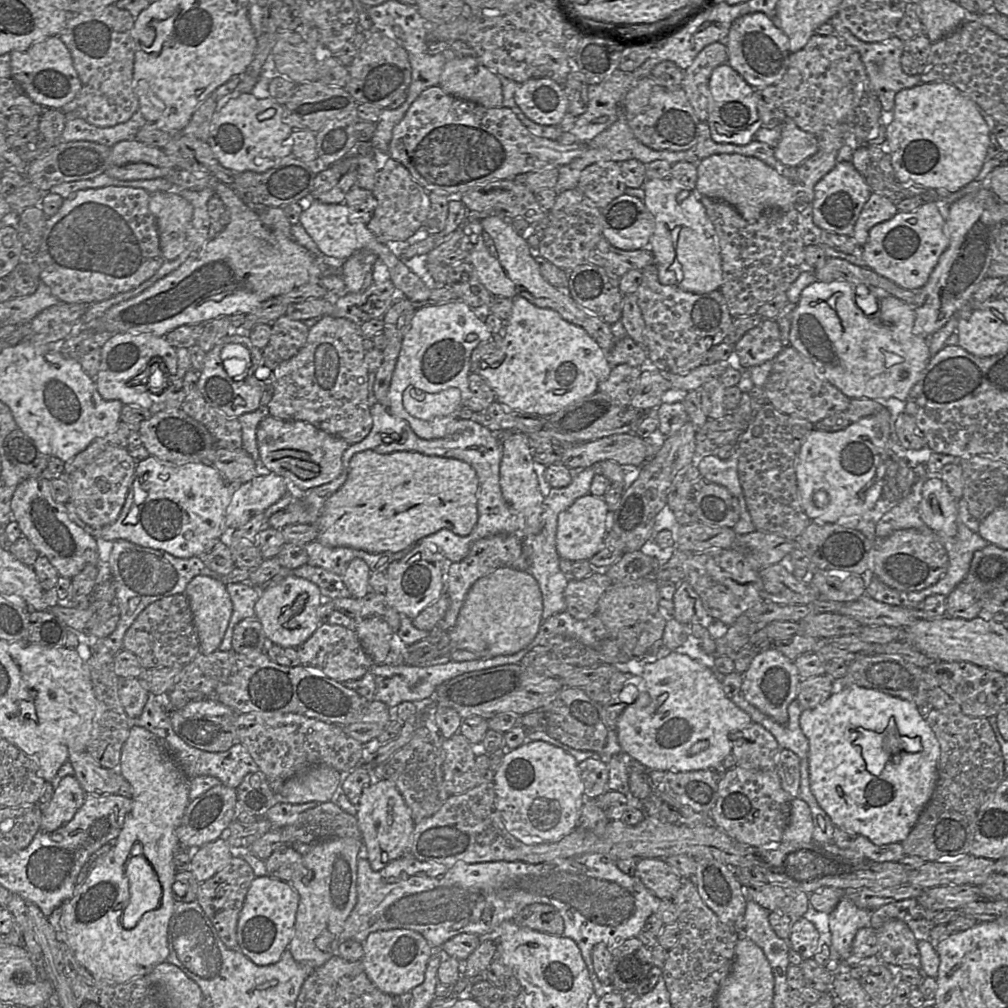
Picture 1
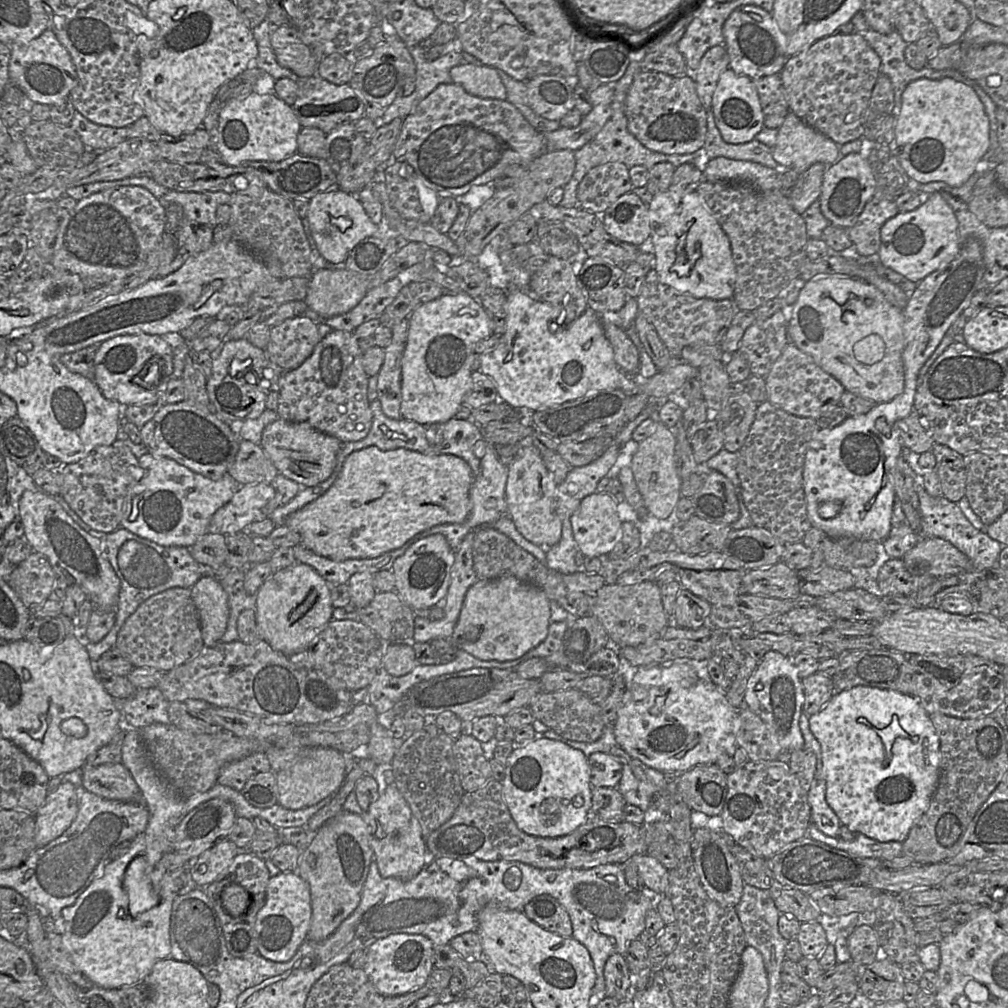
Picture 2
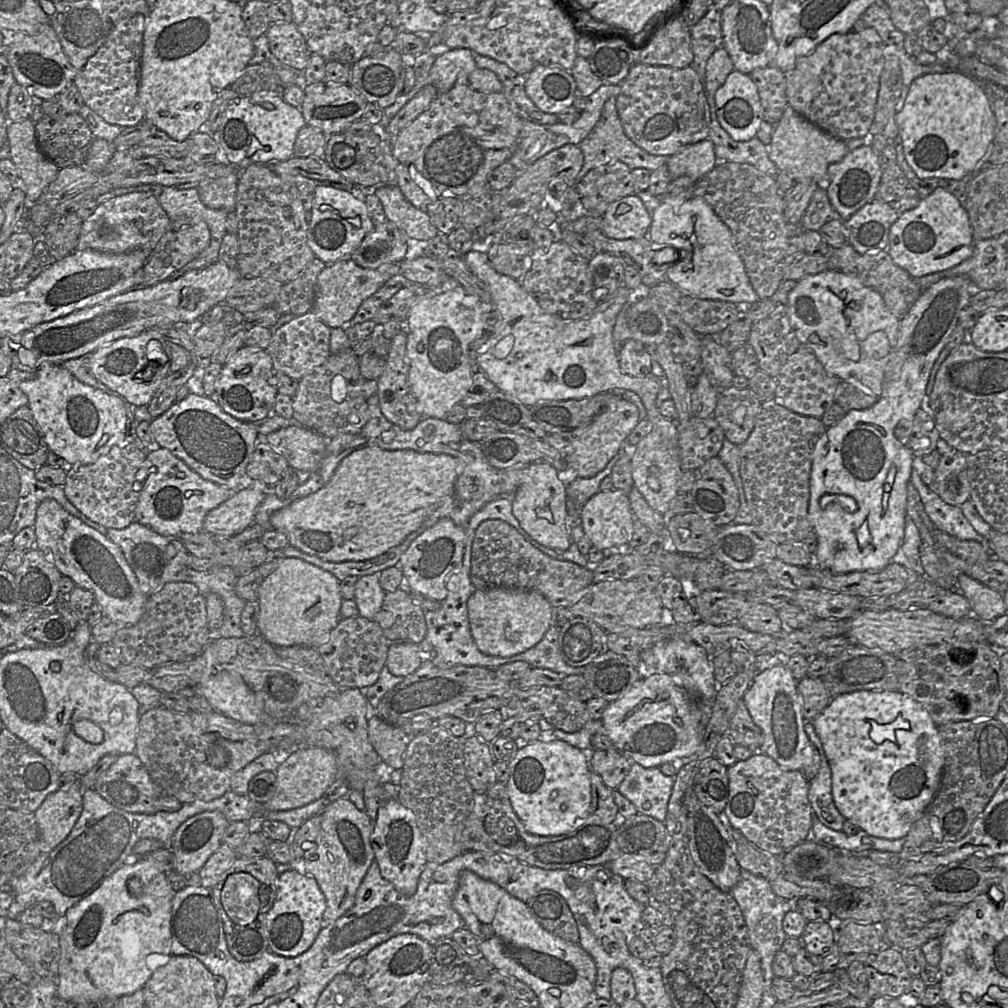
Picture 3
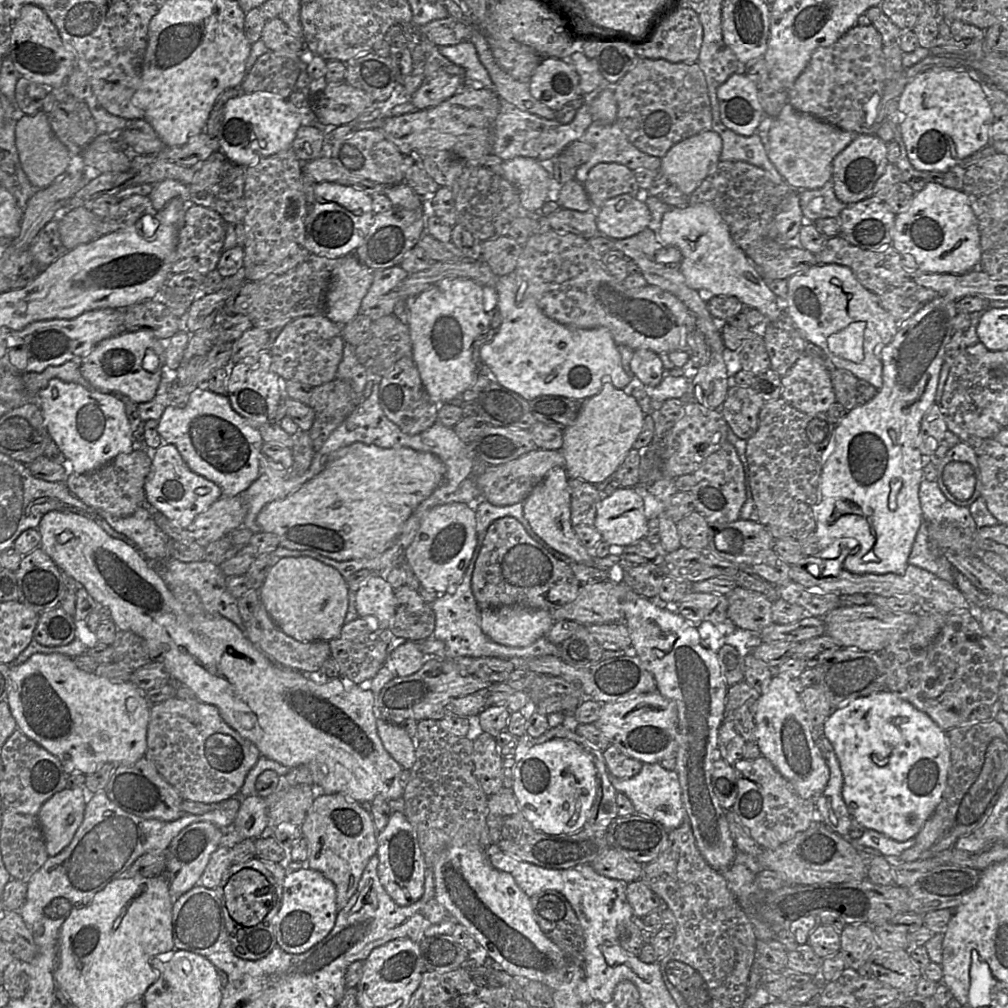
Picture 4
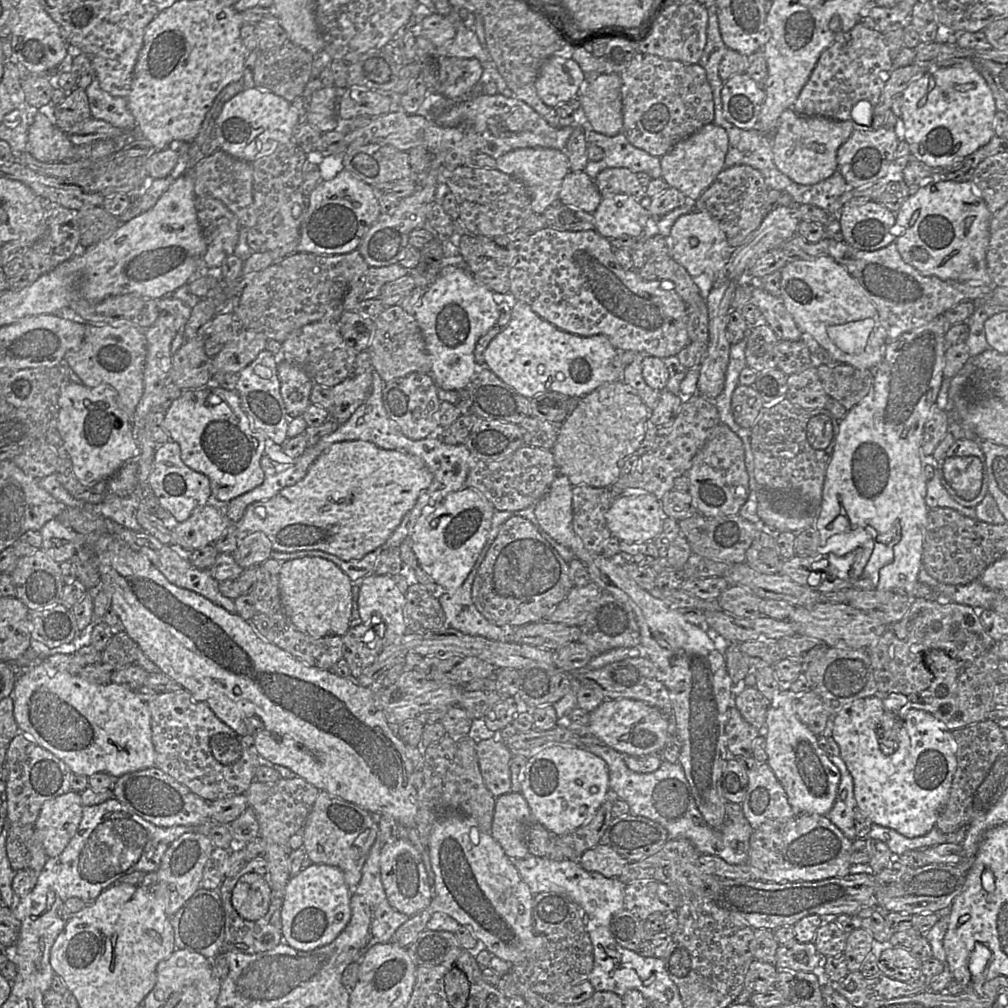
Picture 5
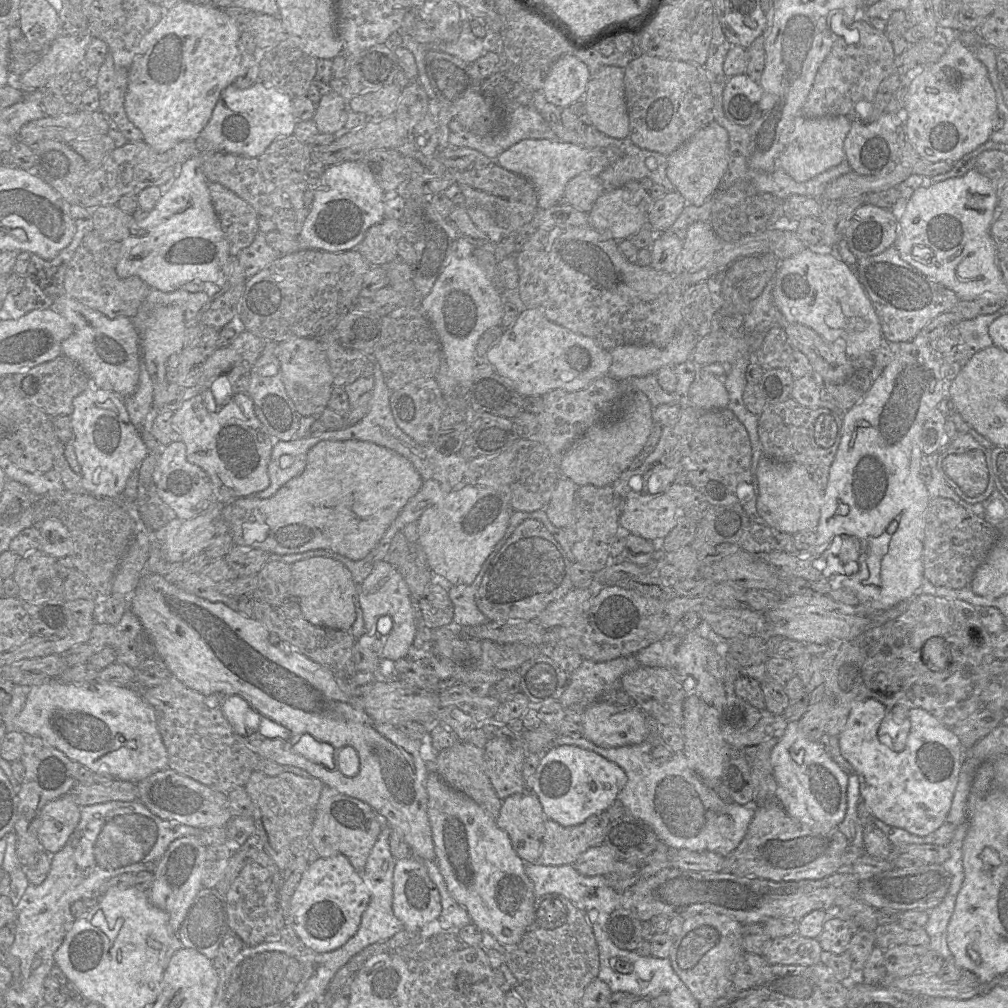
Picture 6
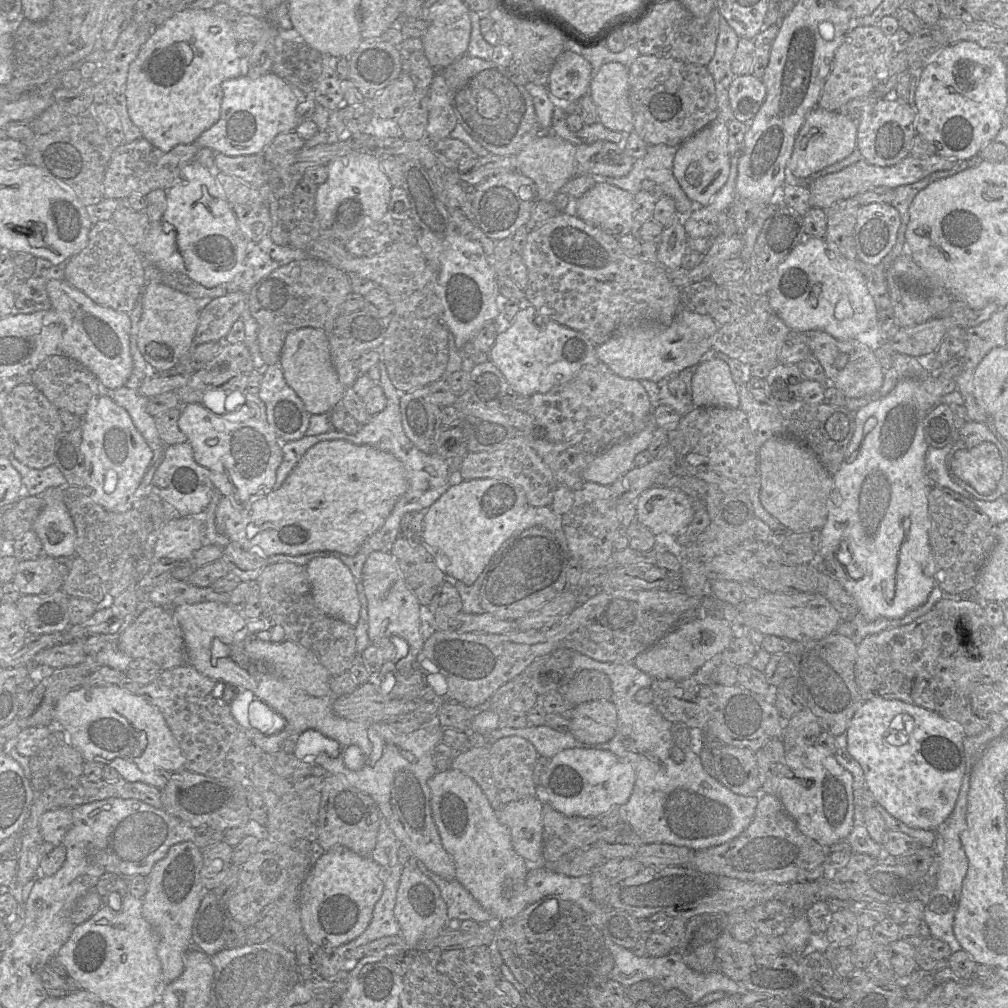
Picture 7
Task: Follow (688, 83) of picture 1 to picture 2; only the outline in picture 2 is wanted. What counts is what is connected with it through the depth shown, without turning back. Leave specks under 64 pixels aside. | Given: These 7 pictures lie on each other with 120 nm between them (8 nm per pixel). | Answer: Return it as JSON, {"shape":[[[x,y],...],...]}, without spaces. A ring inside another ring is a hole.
{"shape":[[[723,44],[708,49],[700,60],[699,66],[692,73],[696,93],[705,110],[712,104],[720,74],[729,68],[729,56]]]}

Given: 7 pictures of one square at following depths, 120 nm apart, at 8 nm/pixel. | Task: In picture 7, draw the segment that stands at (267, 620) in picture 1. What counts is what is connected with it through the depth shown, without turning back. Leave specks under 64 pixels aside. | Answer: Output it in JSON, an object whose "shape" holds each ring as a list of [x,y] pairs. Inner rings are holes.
{"shape":[[[335,556],[315,557],[305,566],[316,607],[325,615],[355,627],[360,618],[361,604],[356,580],[350,569]]]}

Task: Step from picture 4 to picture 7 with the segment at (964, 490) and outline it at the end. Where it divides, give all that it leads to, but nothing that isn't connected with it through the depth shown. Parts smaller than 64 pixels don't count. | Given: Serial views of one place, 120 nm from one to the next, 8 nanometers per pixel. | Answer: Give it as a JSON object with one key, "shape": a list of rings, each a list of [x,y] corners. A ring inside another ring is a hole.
{"shape":[[[986,441],[972,448],[959,449],[951,456],[950,471],[979,494],[990,494],[1003,472],[999,448]]]}

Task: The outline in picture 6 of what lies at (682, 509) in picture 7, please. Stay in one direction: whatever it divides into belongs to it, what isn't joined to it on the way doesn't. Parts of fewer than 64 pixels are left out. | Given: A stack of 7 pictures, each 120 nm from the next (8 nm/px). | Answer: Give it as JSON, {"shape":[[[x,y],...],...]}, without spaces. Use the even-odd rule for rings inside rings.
{"shape":[[[630,493],[618,521],[622,529],[658,544],[675,527],[680,513],[665,493]]]}

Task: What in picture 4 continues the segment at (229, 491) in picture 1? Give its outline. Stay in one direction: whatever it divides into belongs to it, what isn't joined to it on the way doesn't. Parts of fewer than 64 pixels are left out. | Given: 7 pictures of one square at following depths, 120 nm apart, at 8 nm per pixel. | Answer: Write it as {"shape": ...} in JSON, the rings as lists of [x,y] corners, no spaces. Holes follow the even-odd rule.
{"shape":[[[164,442],[158,448],[151,449],[151,468],[145,480],[144,493],[146,504],[183,529],[187,529],[197,515],[207,510],[223,496],[221,489],[215,483],[189,469],[174,445]]]}

